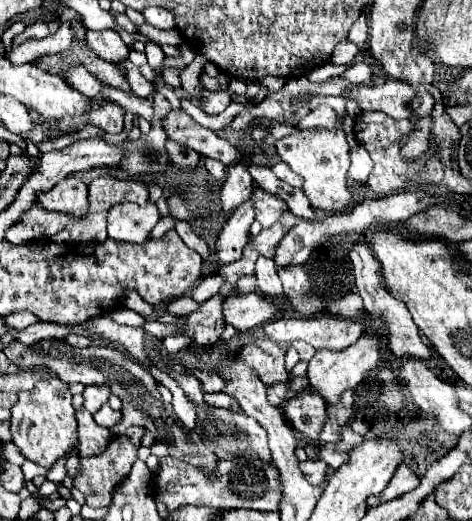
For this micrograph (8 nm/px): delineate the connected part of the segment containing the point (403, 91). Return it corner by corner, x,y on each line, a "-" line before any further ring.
387,78
373,88
357,88
345,94
345,98
357,100
363,110
381,110
387,116
401,120
411,118
411,108
407,106
407,102
411,102
415,94
411,86
407,86
407,82
395,82
393,78

